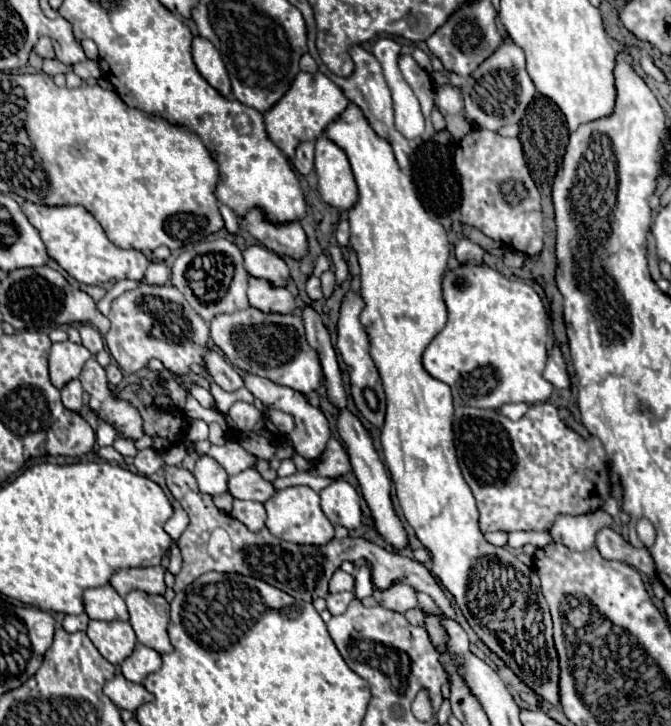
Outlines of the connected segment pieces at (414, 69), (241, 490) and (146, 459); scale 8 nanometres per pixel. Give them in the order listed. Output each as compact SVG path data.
M401 56L399 58L399 68L401 72L405 74L405 80L407 84L411 86L411 90L415 92L415 96L419 98L419 104L421 104L421 110L427 118L427 140L431 138L433 134L433 126L431 126L431 120L429 120L429 114L431 110L435 108L433 104L433 82L429 78L429 74L417 66L417 62L411 58L411 56Z
M243 470L235 476L229 476L229 494L239 500L255 500L255 502L267 502L275 488L271 482L263 482L255 470Z
M153 448L141 450L141 452L137 452L137 456L135 456L135 468L137 468L137 472L143 474L143 476L155 474L161 466L163 466L163 460L161 460L161 456L159 456Z

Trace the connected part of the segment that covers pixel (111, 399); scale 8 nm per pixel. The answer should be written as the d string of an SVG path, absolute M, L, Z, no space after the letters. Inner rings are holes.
M95 358L85 362L79 380L83 390L89 394L89 408L97 414L99 420L113 424L125 440L135 442L145 434L139 410L131 402L121 400L111 392L105 370Z

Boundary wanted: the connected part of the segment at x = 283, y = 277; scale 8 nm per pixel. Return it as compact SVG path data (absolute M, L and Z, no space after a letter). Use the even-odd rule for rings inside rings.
M251 244L243 250L245 268L255 278L267 278L275 286L285 286L289 280L289 266L285 260L263 244Z

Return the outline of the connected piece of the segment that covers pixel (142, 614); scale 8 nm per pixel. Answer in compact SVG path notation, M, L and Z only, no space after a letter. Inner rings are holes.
M131 590L125 596L125 604L129 610L129 624L133 626L137 640L159 654L171 652L173 646L167 636L169 602L163 596Z

